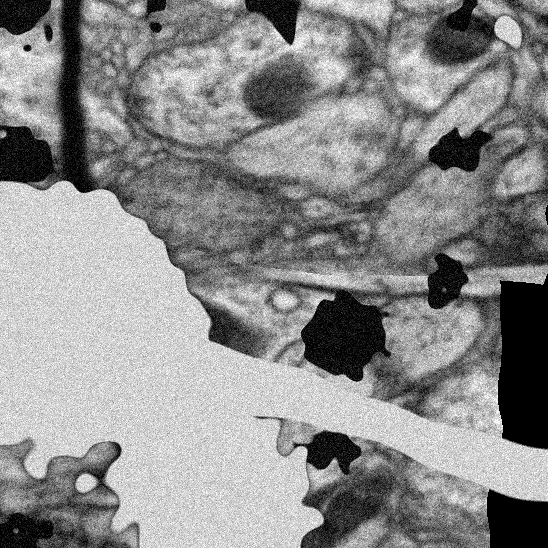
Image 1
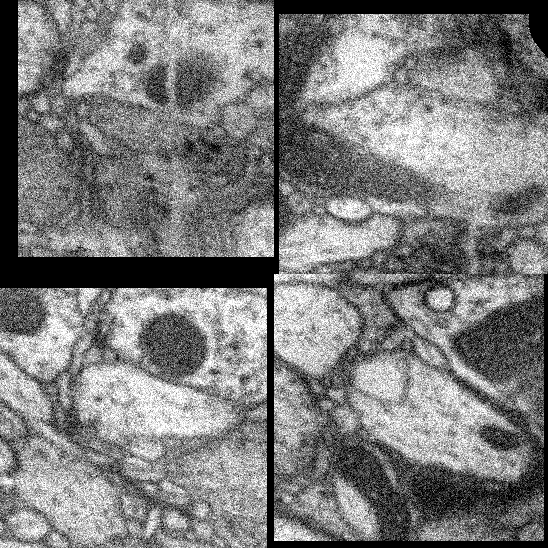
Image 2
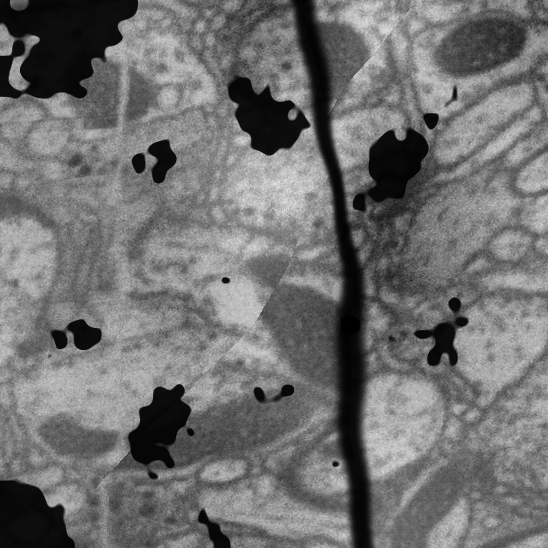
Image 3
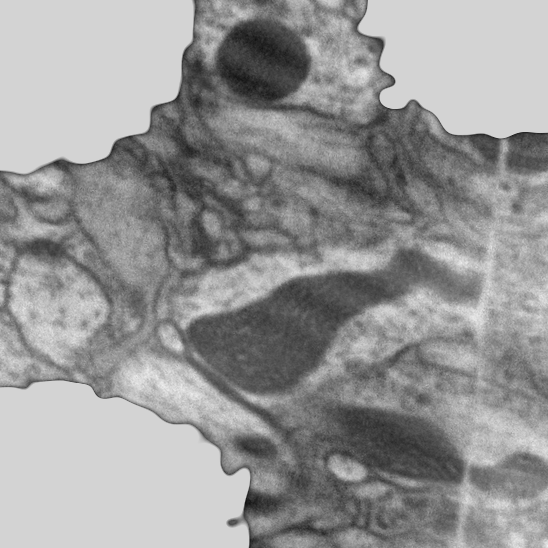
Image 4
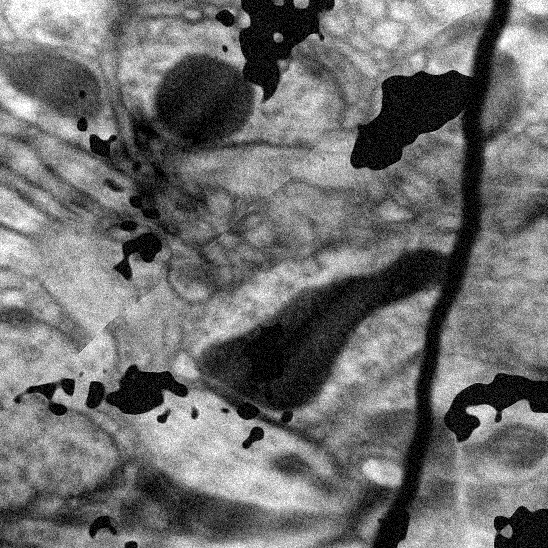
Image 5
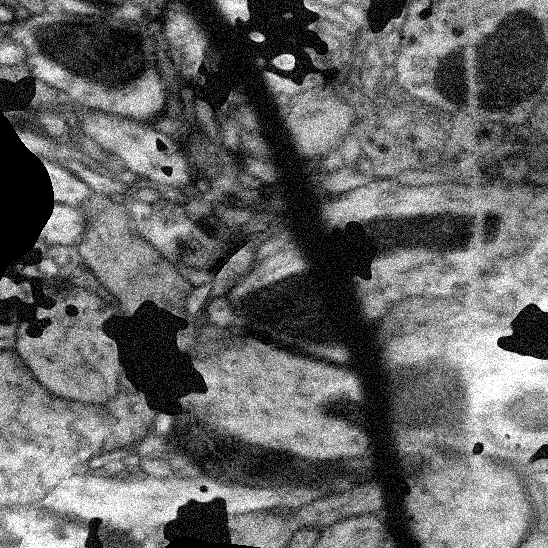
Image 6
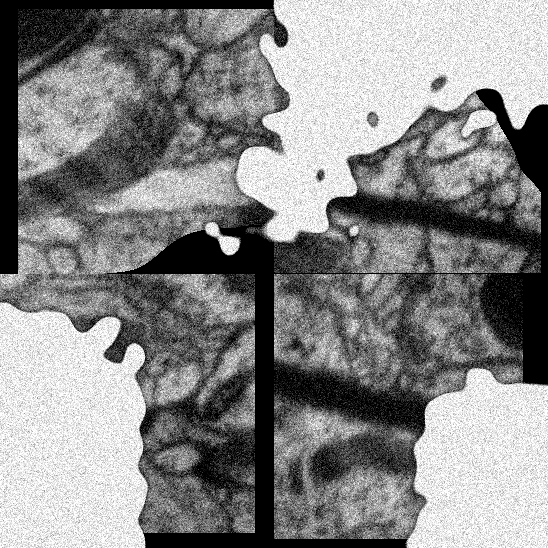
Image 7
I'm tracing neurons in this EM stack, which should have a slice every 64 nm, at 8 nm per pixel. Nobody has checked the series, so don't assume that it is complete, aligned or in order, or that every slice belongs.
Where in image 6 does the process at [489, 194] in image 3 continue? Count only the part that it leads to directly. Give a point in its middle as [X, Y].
[150, 291]

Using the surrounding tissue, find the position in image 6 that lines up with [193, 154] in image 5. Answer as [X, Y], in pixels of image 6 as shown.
[240, 106]

